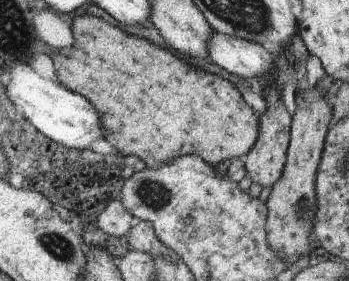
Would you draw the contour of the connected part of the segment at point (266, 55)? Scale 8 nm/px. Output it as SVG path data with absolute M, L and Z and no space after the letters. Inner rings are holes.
M212 30L212 38L208 42L208 56L220 68L242 78L266 76L273 62L272 54L258 42L228 36L216 30Z

